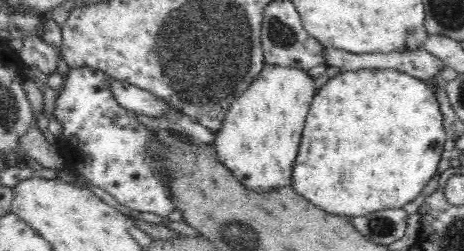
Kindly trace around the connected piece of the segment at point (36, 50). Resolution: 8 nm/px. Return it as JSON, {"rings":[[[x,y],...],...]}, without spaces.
{"rings":[[[21,38],[21,41],[19,61],[30,67],[37,67],[46,75],[56,70],[60,49],[48,46],[41,38]]]}

